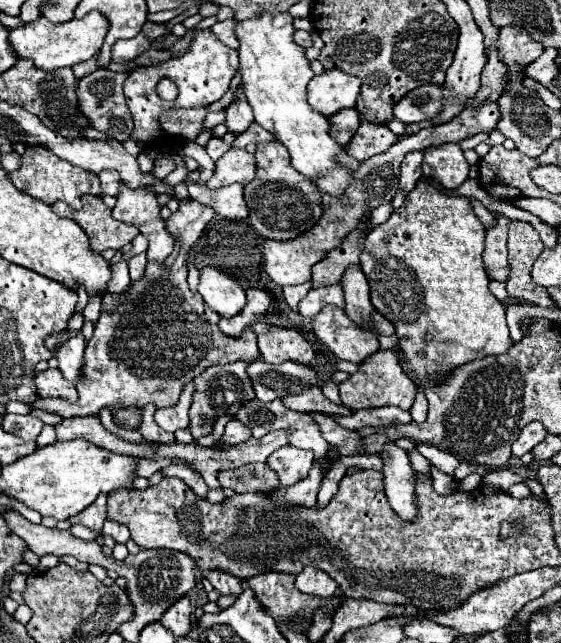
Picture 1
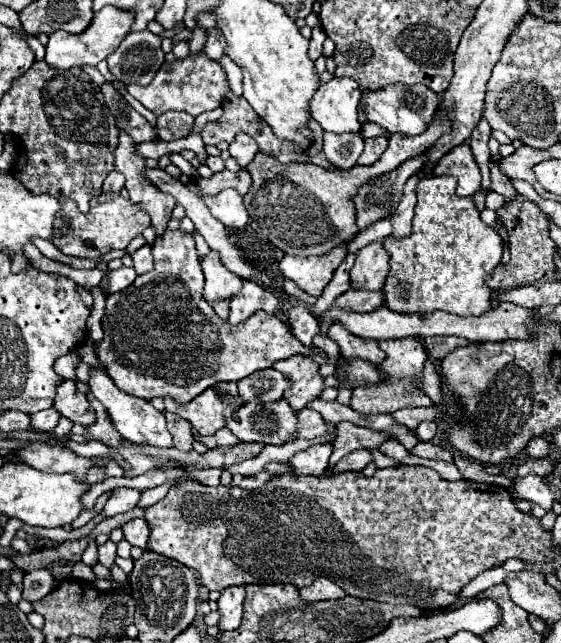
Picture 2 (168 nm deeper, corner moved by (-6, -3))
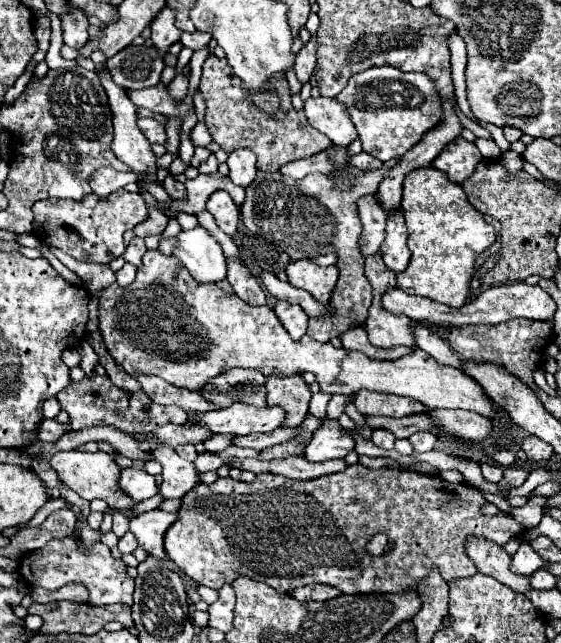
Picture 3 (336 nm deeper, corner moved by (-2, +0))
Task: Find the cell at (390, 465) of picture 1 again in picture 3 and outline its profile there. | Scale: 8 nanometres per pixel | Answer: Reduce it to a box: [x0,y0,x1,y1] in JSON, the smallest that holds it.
[371,429,395,451]

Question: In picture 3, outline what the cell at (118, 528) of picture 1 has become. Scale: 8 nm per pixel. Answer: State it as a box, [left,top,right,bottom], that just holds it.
[131,509,175,559]

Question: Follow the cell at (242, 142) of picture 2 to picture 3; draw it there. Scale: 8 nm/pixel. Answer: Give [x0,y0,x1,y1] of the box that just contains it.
[227,149,257,189]

